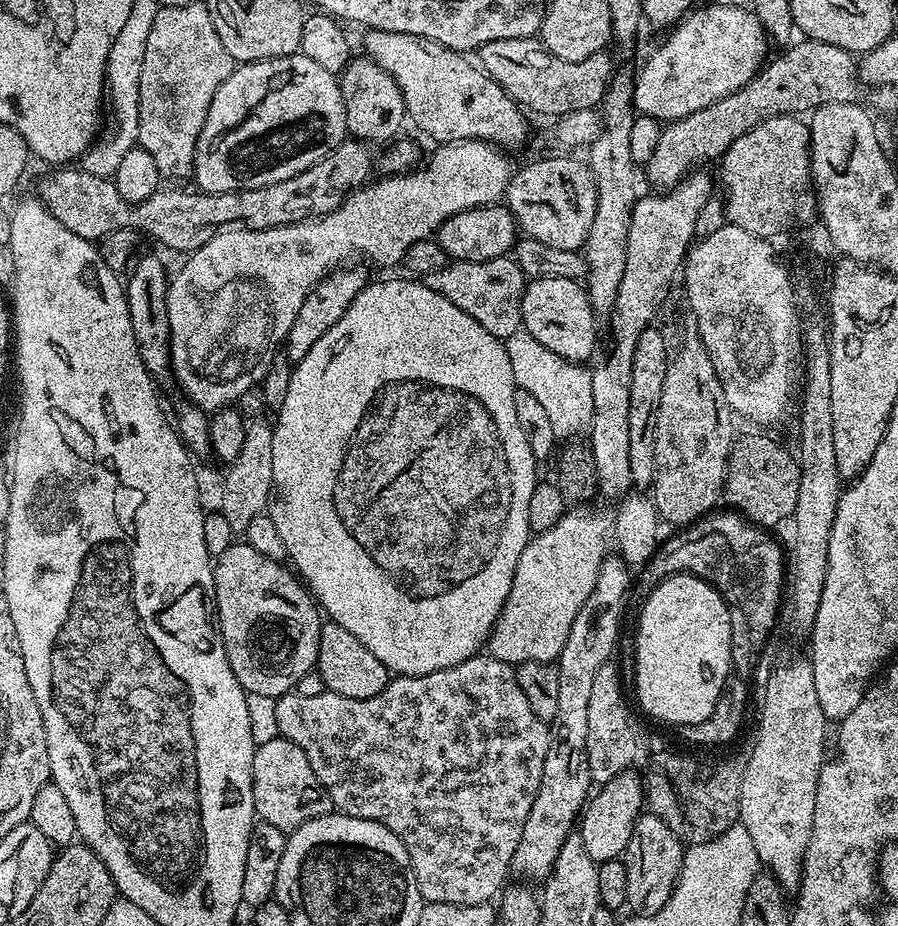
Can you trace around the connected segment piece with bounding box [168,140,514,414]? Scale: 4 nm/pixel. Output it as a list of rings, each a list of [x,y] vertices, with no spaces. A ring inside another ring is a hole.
[[[458,140],[455,144],[440,144],[437,147],[437,152],[433,154],[432,157],[429,158],[428,164],[427,160],[424,163],[421,163],[419,166],[401,173],[401,174],[388,174],[383,178],[384,180],[380,180],[375,184],[375,182],[369,182],[364,185],[363,188],[357,188],[355,192],[352,192],[347,196],[343,202],[340,203],[336,207],[334,211],[330,214],[326,214],[325,216],[320,217],[318,220],[303,220],[302,222],[298,222],[297,224],[287,224],[286,226],[274,226],[273,228],[246,228],[243,226],[232,226],[227,230],[221,230],[216,233],[214,238],[210,238],[210,242],[206,242],[206,246],[202,246],[198,249],[197,252],[191,253],[187,257],[188,260],[184,265],[181,266],[180,269],[177,270],[176,276],[174,275],[168,281],[168,317],[170,318],[170,354],[172,355],[172,366],[170,369],[171,375],[176,376],[176,380],[180,384],[184,384],[184,392],[189,401],[195,404],[196,407],[201,408],[203,412],[207,412],[209,414],[213,414],[220,409],[235,405],[237,401],[239,401],[240,396],[242,394],[246,394],[246,390],[250,390],[251,388],[255,388],[257,386],[263,385],[264,379],[266,378],[266,374],[270,370],[270,366],[272,365],[272,360],[278,353],[281,351],[282,345],[287,341],[288,335],[290,334],[290,326],[294,326],[294,322],[298,318],[300,311],[302,310],[302,302],[306,302],[306,298],[310,294],[310,290],[314,287],[314,285],[320,280],[324,279],[325,276],[330,272],[335,272],[338,266],[352,266],[357,262],[364,262],[360,260],[369,260],[372,264],[377,264],[380,268],[388,268],[391,264],[399,265],[401,261],[403,261],[404,255],[406,254],[406,250],[410,250],[410,246],[414,246],[414,242],[418,242],[419,240],[426,240],[432,237],[435,237],[437,230],[442,226],[442,222],[446,218],[450,218],[454,214],[458,214],[462,210],[470,210],[471,208],[483,208],[486,204],[494,204],[497,203],[507,193],[508,191],[508,183],[512,180],[512,173],[514,171],[514,164],[511,164],[510,161],[507,160],[505,153],[501,151],[501,149],[497,148],[495,144],[488,144],[485,140]]]

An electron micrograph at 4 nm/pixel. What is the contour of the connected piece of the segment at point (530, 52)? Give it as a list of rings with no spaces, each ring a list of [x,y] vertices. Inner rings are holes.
[[[510,38],[498,42],[486,42],[478,50],[482,70],[494,82],[506,90],[521,109],[537,112],[540,116],[559,118],[571,112],[595,109],[603,101],[606,90],[612,82],[614,69],[607,51],[590,54],[582,62],[566,62],[551,56],[539,39]]]

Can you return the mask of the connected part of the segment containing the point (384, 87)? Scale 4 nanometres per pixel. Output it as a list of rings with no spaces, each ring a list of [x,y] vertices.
[[[352,58],[344,67],[344,71],[339,73],[338,79],[342,102],[346,106],[349,137],[371,142],[373,145],[383,145],[385,142],[395,141],[401,135],[400,127],[406,124],[402,90],[396,79],[386,70],[382,70],[382,66],[367,58]]]

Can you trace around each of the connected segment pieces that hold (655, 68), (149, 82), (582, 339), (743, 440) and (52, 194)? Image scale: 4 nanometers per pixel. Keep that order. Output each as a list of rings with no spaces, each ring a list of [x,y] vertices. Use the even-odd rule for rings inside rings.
[[[712,4],[709,8],[699,8],[689,12],[667,33],[668,41],[641,66],[640,73],[635,73],[632,106],[639,115],[661,122],[681,120],[734,94],[749,84],[764,67],[770,40],[752,10],[747,7],[735,8],[732,4]]]
[[[193,2],[190,6],[160,7],[158,18],[154,18],[154,26],[150,30],[150,38],[146,41],[146,59],[142,61],[142,78],[138,86],[138,134],[136,139],[139,147],[144,148],[146,154],[150,154],[150,158],[154,158],[154,166],[160,171],[161,177],[184,175],[187,177],[191,173],[192,159],[196,156],[196,143],[202,132],[203,123],[206,122],[210,102],[214,98],[218,86],[222,86],[222,82],[226,82],[226,78],[230,78],[230,74],[236,69],[236,66],[237,61],[233,60],[230,50],[226,50],[226,46],[222,46],[222,38],[218,38],[218,30],[214,30],[214,22],[210,22],[210,10],[203,2]]]
[[[538,278],[528,280],[524,285],[522,294],[522,314],[520,315],[523,331],[529,332],[546,350],[558,354],[567,360],[577,362],[588,362],[592,356],[592,351],[596,348],[596,323],[598,317],[593,312],[585,285],[578,280],[570,278]]]
[[[740,436],[732,442],[732,453],[728,455],[728,474],[724,477],[723,495],[735,511],[748,517],[751,523],[772,530],[775,524],[791,521],[798,499],[800,462],[792,452],[788,453],[776,440],[768,436]]]
[[[60,166],[40,184],[39,199],[66,230],[74,230],[78,238],[98,242],[106,234],[136,230],[134,204],[121,198],[113,179],[98,174],[90,174],[80,166]]]

